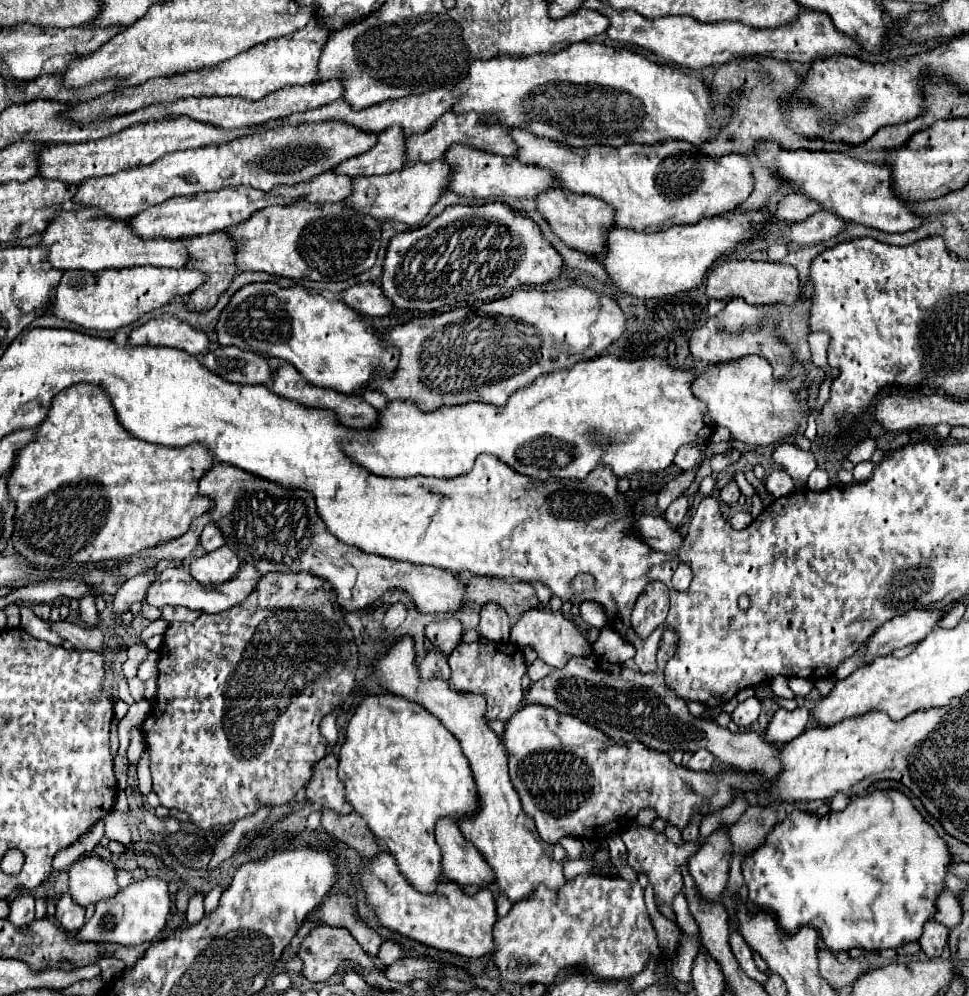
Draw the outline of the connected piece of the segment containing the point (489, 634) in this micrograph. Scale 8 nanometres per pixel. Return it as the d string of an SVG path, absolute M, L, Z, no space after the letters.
M484 603L480 609L480 625L478 631L482 637L494 643L506 643L510 635L510 617L496 603Z

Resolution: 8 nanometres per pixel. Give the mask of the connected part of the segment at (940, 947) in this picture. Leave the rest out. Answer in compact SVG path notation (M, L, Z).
M928 921L924 925L924 933L920 937L920 947L924 951L924 955L928 959L936 959L944 953L946 945L948 945L948 935L950 935L950 929L936 923L936 921Z

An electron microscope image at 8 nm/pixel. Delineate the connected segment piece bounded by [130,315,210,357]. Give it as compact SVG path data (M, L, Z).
M162 315L158 319L152 319L144 323L142 327L134 329L130 333L130 343L132 345L154 345L154 347L174 347L182 349L190 355L202 355L208 353L210 339L204 331L192 329L188 323Z

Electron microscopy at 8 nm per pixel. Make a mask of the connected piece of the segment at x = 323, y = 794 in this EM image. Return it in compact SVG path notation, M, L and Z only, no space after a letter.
M326 755L312 767L312 777L306 783L306 799L318 803L322 809L332 809L340 815L352 813L352 807L346 803L344 787L336 775L338 759L334 755Z

